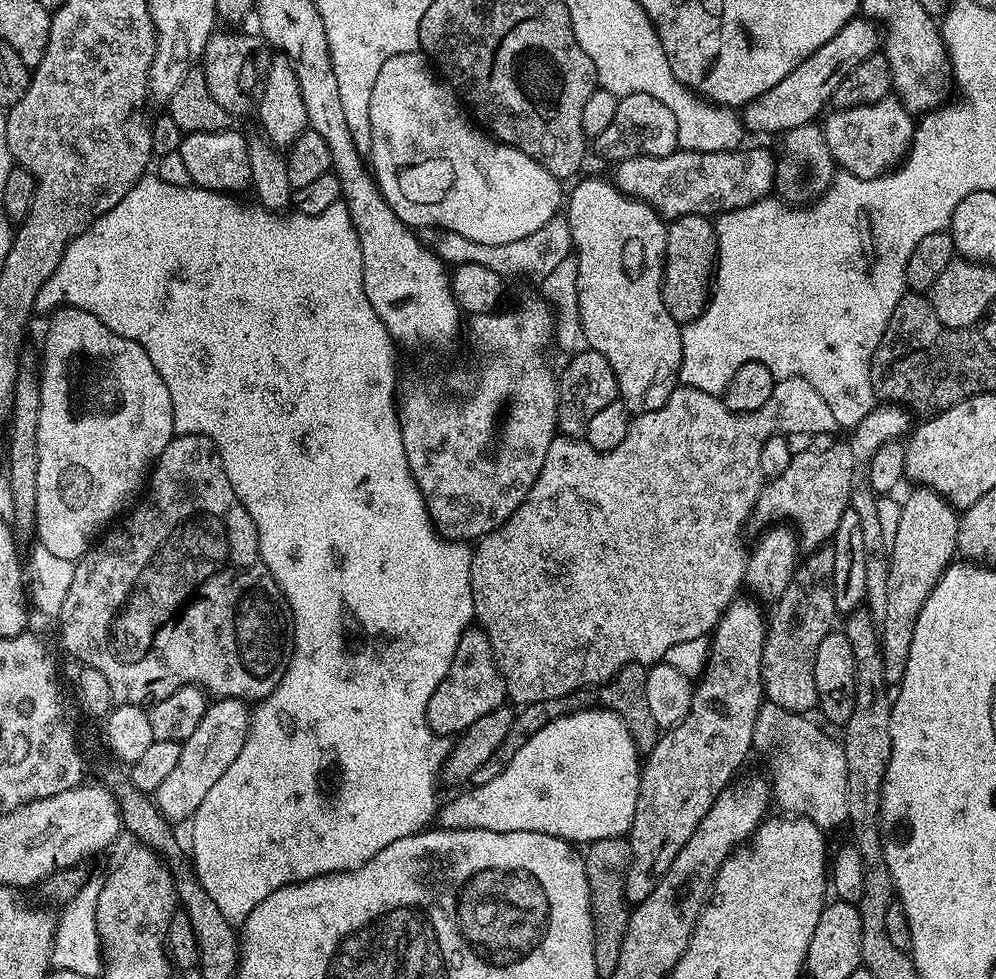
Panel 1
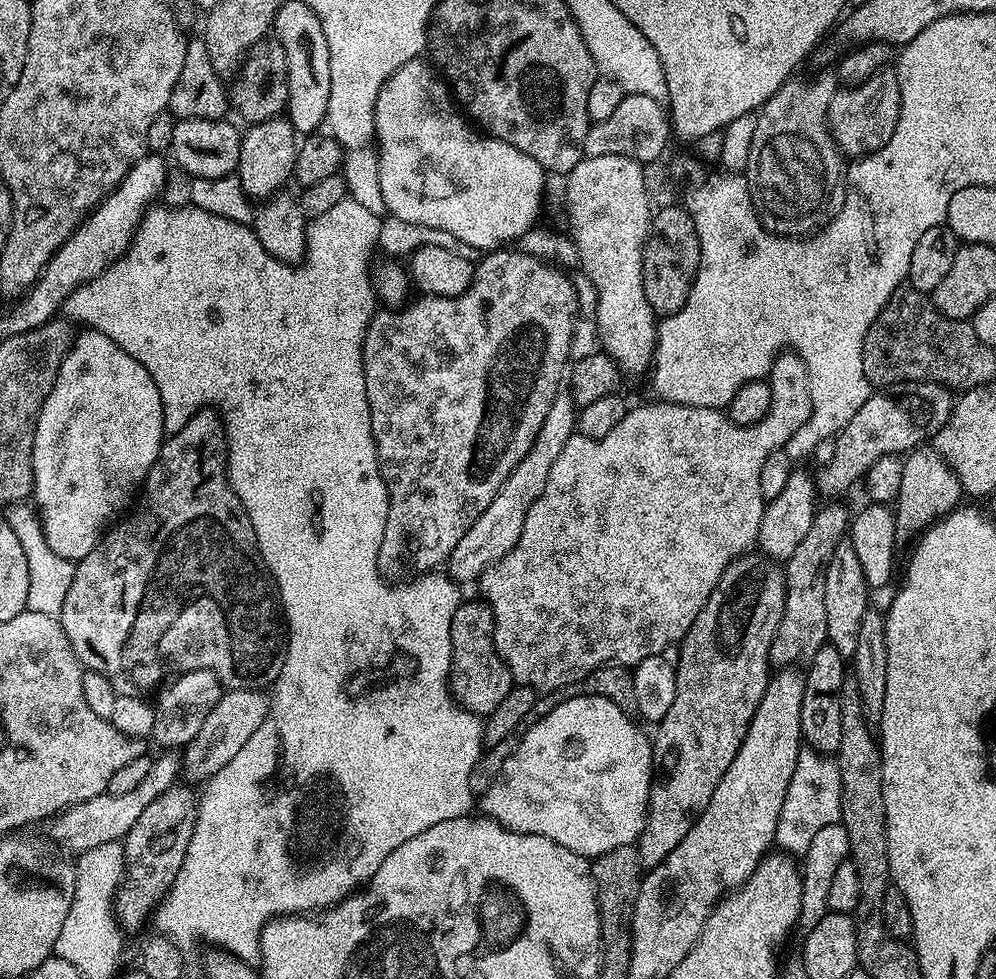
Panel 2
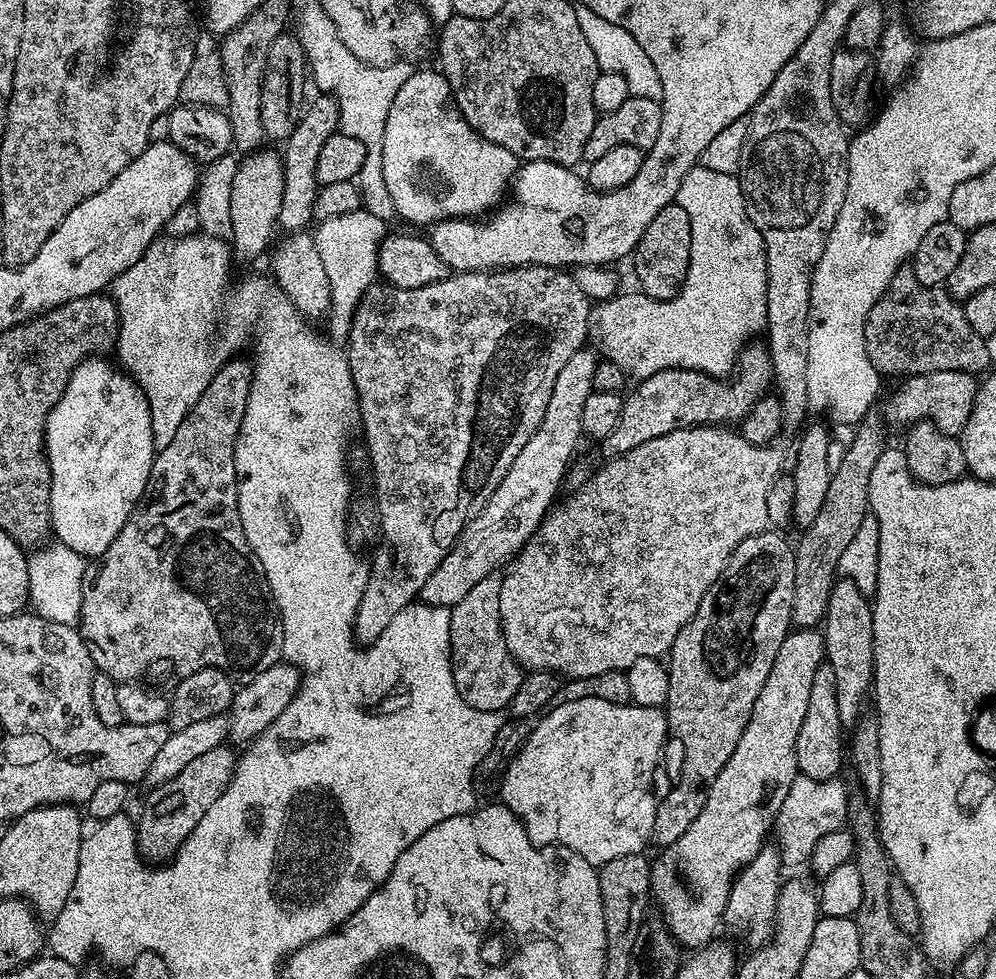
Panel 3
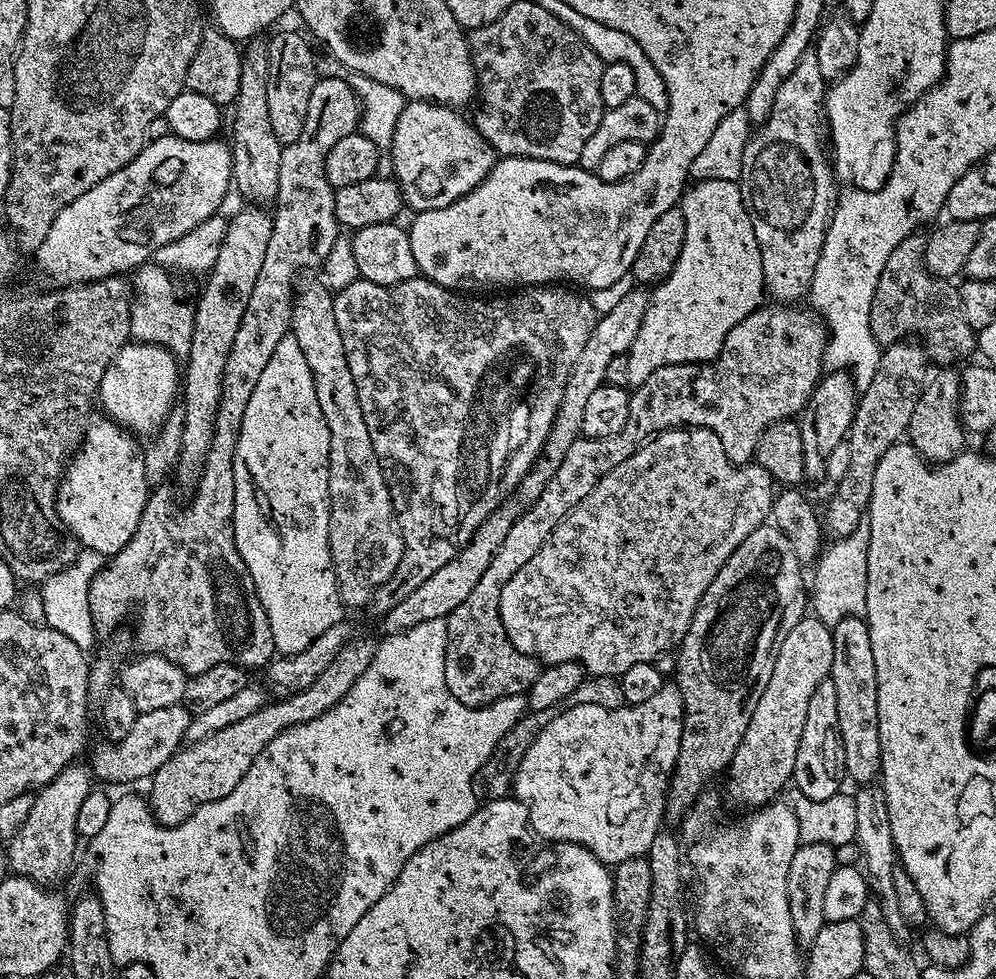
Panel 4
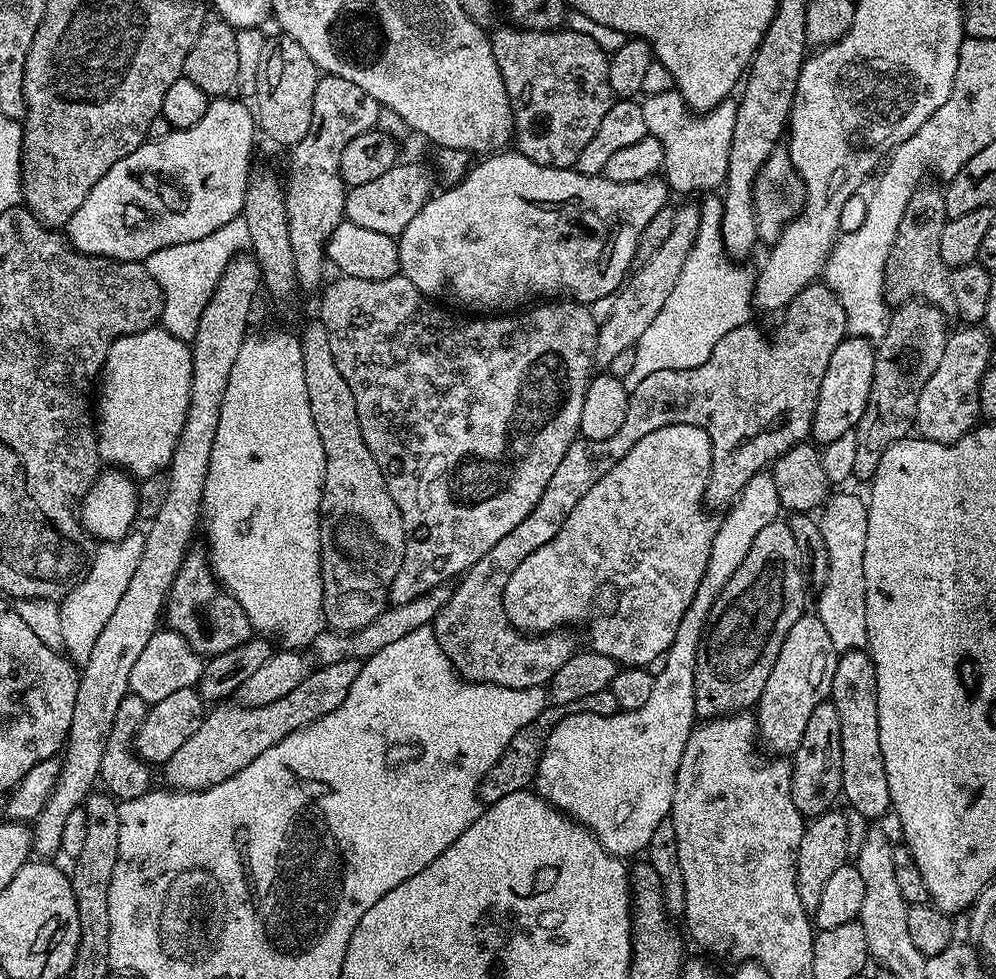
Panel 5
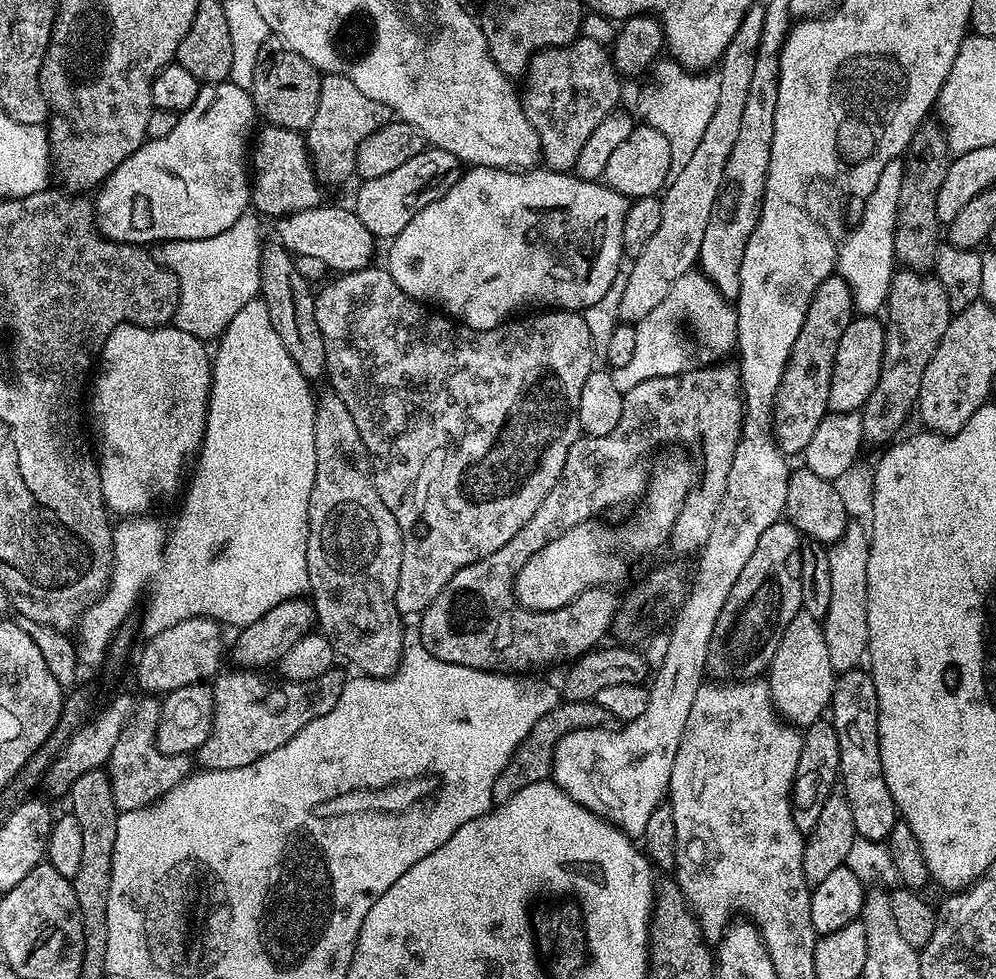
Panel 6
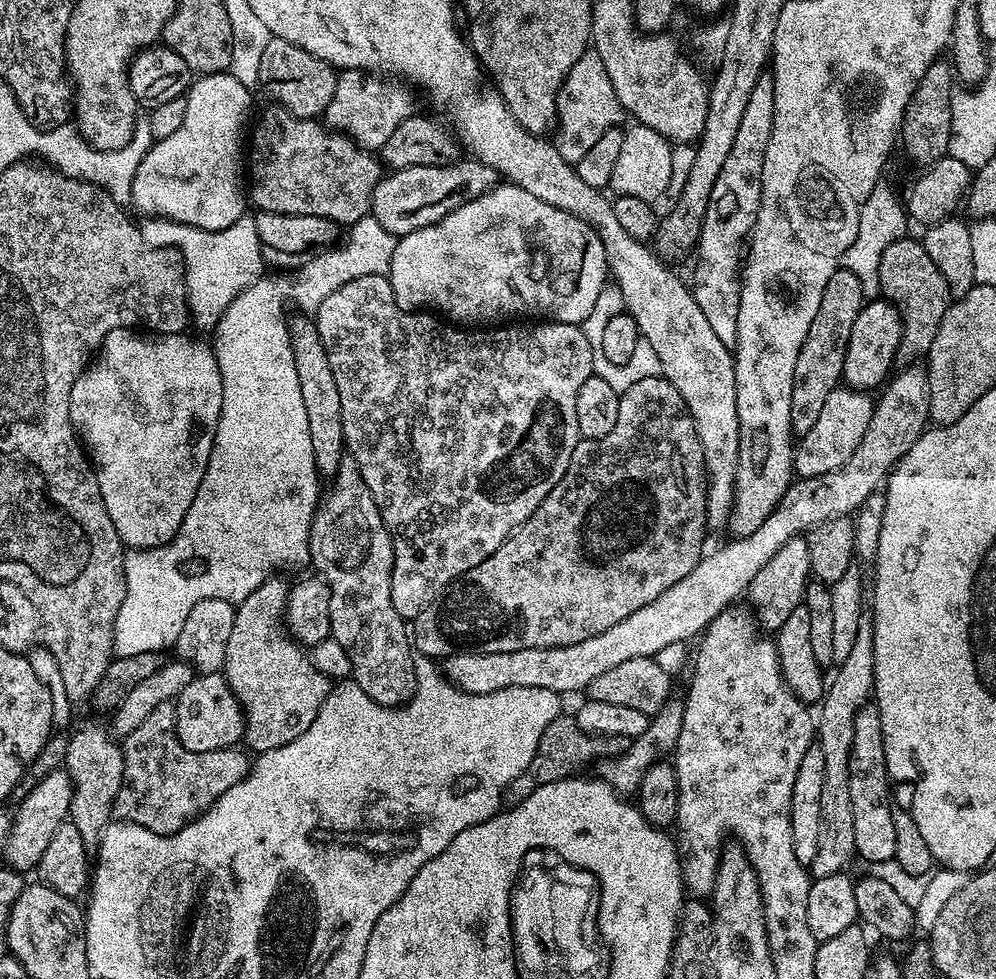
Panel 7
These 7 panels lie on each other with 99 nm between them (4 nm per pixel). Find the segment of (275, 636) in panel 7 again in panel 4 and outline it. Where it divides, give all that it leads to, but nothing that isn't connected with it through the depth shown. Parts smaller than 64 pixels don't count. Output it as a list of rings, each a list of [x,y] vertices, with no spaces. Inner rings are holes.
[[[353,638],[347,646],[338,650],[334,662],[330,662],[330,666],[326,666],[326,670],[322,670],[322,674],[318,674],[316,681],[299,693],[298,698],[276,698],[280,700],[273,704],[272,701],[265,703],[263,708],[250,714],[250,718],[242,718],[242,722],[234,722],[234,726],[226,726],[226,730],[218,730],[218,734],[210,734],[210,738],[202,738],[181,747],[150,777],[152,793],[147,793],[146,799],[154,819],[167,828],[178,826],[186,822],[186,818],[190,818],[190,814],[198,811],[203,804],[226,798],[230,790],[242,782],[254,758],[258,758],[258,754],[262,754],[262,750],[270,746],[270,742],[274,742],[282,730],[326,714],[326,710],[333,708],[345,697],[350,686],[362,678],[366,666],[370,666],[373,651],[373,641]]]

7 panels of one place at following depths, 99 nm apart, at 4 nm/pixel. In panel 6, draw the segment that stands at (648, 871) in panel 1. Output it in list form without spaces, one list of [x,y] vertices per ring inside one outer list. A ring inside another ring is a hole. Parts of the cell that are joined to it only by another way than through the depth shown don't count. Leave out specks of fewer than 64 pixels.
[[[781,518],[770,530],[758,538],[758,546],[754,554],[750,554],[750,562],[742,566],[742,574],[738,574],[738,582],[730,590],[726,598],[726,606],[722,606],[722,614],[718,614],[718,622],[714,626],[714,634],[708,647],[709,677],[720,682],[735,682],[760,678],[767,673],[772,665],[774,654],[778,654],[778,642],[782,642],[782,634],[786,626],[790,626],[790,618],[802,611],[802,586],[800,585],[800,546],[802,537],[800,531],[787,519]]]

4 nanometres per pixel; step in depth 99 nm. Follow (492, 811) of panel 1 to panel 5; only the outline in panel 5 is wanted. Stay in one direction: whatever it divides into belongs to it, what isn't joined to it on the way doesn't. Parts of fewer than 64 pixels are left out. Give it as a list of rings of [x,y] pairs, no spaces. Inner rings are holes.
[[[761,470],[751,476],[746,486],[740,491],[727,509],[724,520],[719,521],[714,542],[710,546],[710,562],[706,562],[706,574],[702,574],[702,582],[698,582],[698,590],[686,610],[682,614],[682,622],[678,626],[678,634],[674,634],[674,642],[664,653],[666,666],[655,675],[654,694],[650,694],[650,702],[633,712],[619,711],[612,716],[575,712],[564,716],[558,726],[548,732],[544,741],[544,751],[540,753],[540,761],[536,767],[534,788],[540,797],[553,808],[584,825],[599,840],[603,848],[611,856],[629,858],[635,852],[643,853],[648,847],[650,837],[663,820],[669,819],[674,802],[676,775],[682,762],[682,750],[686,750],[688,735],[697,723],[696,703],[694,702],[694,666],[696,665],[696,647],[700,641],[700,631],[716,596],[734,576],[734,570],[746,558],[746,550],[750,550],[750,542],[770,522],[781,515],[782,505],[778,498],[778,486],[774,486],[774,478],[767,471]]]

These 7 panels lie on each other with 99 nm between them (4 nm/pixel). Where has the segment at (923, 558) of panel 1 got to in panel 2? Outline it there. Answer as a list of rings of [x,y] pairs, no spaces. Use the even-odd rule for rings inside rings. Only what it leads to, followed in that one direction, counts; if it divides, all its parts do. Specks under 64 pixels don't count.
[[[921,446],[912,449],[902,460],[902,482],[894,501],[897,537],[919,537],[930,525],[943,521],[955,508],[961,507],[960,496],[965,495],[958,474],[936,453],[935,447]]]

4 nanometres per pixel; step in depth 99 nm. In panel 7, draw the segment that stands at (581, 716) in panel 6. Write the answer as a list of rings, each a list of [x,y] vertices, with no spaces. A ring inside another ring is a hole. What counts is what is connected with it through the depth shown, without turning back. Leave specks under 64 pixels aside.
[[[562,714],[558,718],[554,718],[554,722],[550,722],[550,726],[546,726],[530,766],[522,774],[518,774],[518,778],[514,778],[514,782],[510,782],[506,786],[503,803],[508,806],[521,804],[526,802],[526,798],[530,798],[530,794],[534,794],[534,790],[538,790],[538,786],[575,777],[579,773],[576,771],[583,764],[588,763],[592,756],[601,755],[600,757],[603,757],[605,754],[611,753],[612,744],[611,739],[592,737],[583,732],[571,715]]]

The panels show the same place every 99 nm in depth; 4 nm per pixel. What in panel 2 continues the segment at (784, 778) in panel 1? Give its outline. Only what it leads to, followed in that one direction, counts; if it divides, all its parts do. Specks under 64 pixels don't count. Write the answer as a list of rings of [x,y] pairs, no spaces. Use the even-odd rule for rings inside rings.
[[[812,748],[801,749],[776,827],[777,847],[789,855],[802,856],[814,835],[823,827],[839,822],[840,816],[841,774],[835,761]]]

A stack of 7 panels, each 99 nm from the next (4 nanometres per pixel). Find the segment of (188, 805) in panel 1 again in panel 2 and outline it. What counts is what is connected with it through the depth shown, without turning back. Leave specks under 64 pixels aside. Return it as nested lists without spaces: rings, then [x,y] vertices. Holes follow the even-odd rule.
[[[233,688],[225,691],[221,695],[218,706],[210,710],[210,715],[207,716],[202,730],[198,730],[198,734],[188,743],[188,747],[183,749],[183,775],[185,777],[188,775],[192,780],[204,782],[208,777],[218,774],[218,770],[222,770],[222,766],[226,766],[230,758],[234,758],[234,754],[242,750],[242,746],[246,746],[250,734],[254,734],[254,730],[262,726],[269,707],[269,697],[261,689],[238,690]]]

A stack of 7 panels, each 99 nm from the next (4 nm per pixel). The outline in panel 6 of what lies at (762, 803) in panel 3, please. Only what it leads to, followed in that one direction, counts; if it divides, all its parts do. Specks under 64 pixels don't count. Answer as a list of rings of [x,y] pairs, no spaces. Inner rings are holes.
[[[800,611],[797,616],[790,618],[790,626],[786,626],[782,642],[778,642],[778,654],[774,654],[772,665],[766,673],[772,704],[790,724],[812,724],[829,711],[836,678],[837,673],[830,666],[830,654],[826,651],[823,623]]]

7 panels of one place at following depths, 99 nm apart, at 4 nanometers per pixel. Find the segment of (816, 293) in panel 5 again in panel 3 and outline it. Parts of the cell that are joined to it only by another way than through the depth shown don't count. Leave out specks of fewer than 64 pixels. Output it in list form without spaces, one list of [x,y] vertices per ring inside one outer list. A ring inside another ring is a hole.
[[[763,343],[755,344],[745,347],[741,353],[736,380],[707,376],[689,368],[663,368],[658,374],[639,381],[636,389],[624,396],[620,424],[602,441],[602,448],[608,454],[623,454],[675,428],[732,426],[743,420],[762,397],[769,395],[774,384],[772,353]],[[491,572],[478,586],[472,587],[466,598],[450,609],[450,650],[452,651],[452,673],[458,694],[474,710],[504,712],[511,705],[525,673],[510,654],[500,621],[500,595],[503,575]]]

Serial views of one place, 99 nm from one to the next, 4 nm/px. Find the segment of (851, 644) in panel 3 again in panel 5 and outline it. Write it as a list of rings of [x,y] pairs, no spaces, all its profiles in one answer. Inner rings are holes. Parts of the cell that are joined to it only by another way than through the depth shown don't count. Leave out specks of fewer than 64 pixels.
[[[855,648],[837,655],[834,682],[830,702],[834,710],[838,710],[838,726],[842,726],[842,786],[843,799],[848,799],[848,808],[864,816],[868,822],[876,819],[892,807],[890,786],[886,782],[886,766],[882,762],[882,742],[878,742],[878,682],[874,662],[867,651]]]

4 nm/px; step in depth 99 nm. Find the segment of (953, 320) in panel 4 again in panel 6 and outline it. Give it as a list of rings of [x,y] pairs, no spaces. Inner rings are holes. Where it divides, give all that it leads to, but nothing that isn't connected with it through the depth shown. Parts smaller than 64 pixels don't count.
[[[929,118],[912,135],[911,147],[903,161],[902,190],[898,194],[898,214],[894,250],[896,259],[905,269],[927,273],[936,263],[936,251],[942,243],[942,225],[936,213],[936,195],[946,182],[950,163],[950,149],[945,129]]]

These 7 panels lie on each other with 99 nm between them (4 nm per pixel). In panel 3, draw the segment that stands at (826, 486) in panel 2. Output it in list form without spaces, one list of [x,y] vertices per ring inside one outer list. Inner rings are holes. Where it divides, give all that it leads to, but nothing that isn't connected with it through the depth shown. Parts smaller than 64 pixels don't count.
[[[934,370],[930,374],[918,374],[903,379],[900,389],[888,400],[889,425],[897,424],[901,430],[916,424],[919,420],[930,420],[948,436],[959,437],[961,430],[970,418],[974,406],[978,380],[970,372],[951,372]]]

